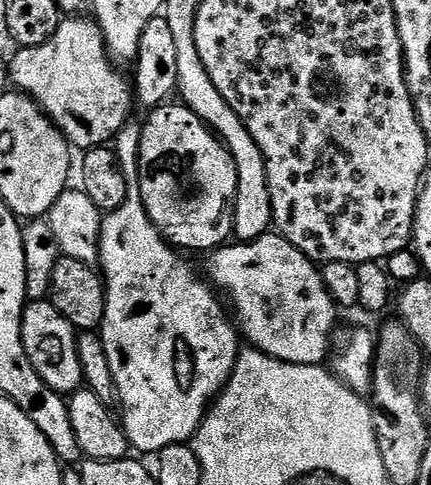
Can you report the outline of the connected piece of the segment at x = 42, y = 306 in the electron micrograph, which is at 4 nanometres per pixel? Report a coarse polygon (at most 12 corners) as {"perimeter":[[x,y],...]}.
{"perimeter":[[49,299],[27,303],[22,341],[54,392],[83,387],[76,329]]}

